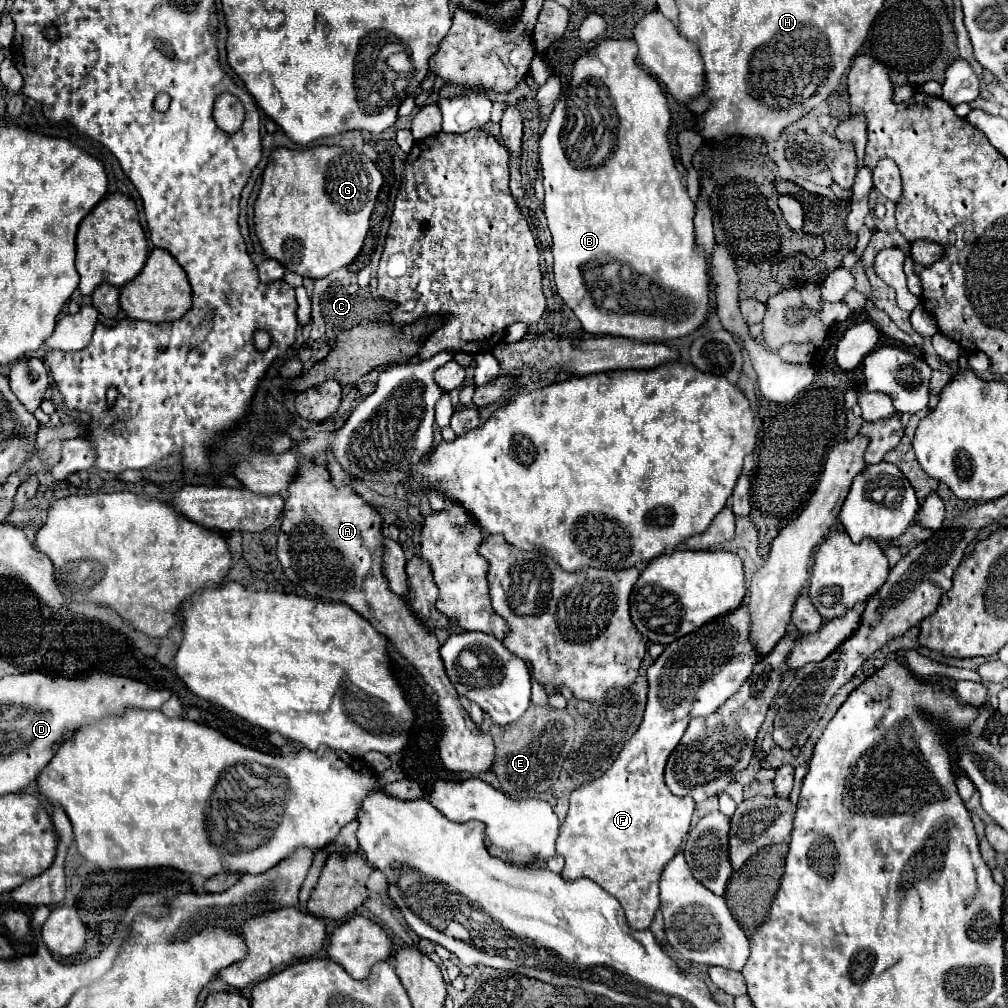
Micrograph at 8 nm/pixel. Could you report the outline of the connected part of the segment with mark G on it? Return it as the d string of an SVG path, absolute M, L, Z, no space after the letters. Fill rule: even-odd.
M318 146L310 150L276 148L262 174L262 186L254 204L254 230L264 254L280 262L286 272L296 272L312 280L326 278L330 272L352 264L368 234L370 214L380 188L382 174L364 154L340 146Z

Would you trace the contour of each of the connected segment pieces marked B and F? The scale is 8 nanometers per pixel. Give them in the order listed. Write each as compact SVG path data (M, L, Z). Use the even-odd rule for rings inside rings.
M602 40L592 52L578 58L574 64L570 86L560 94L554 112L550 114L546 132L540 138L540 170L544 174L544 214L548 218L548 228L552 234L552 254L554 254L554 282L558 294L566 302L566 306L576 314L582 322L582 328L590 334L610 334L624 336L638 342L666 342L684 338L698 328L708 324L710 310L710 276L708 262L702 250L696 248L694 234L694 202L690 200L686 188L682 186L680 174L674 168L672 150L668 144L668 128L670 128L670 110L666 94L662 92L656 78L644 72L636 64L638 46L634 40Z
M742 604L736 612L732 612L732 616L724 616L668 644L662 656L654 660L654 664L648 668L648 684L650 684L648 704L636 736L632 736L632 740L624 744L620 756L604 776L592 780L592 784L584 784L584 788L574 790L570 796L570 812L564 824L560 826L560 834L556 840L556 854L560 854L566 860L562 878L564 880L590 878L596 884L600 884L600 888L604 888L622 904L628 924L636 930L648 928L660 906L658 882L662 870L674 858L684 836L688 834L694 812L692 798L674 796L668 790L664 782L666 760L678 746L688 722L694 716L710 716L712 712L716 712L746 682L754 664L756 664L756 652L752 652L752 644L748 640L746 604Z

